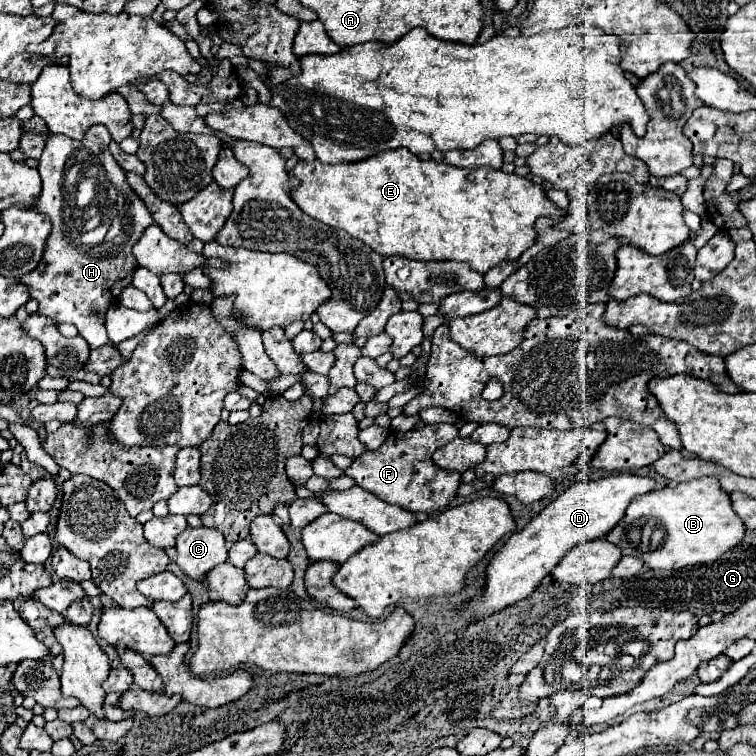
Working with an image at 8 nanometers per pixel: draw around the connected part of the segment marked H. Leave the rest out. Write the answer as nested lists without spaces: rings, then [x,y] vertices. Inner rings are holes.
[[[92,127],[92,131],[88,131],[88,135],[82,141],[68,139],[64,135],[48,137],[46,147],[40,157],[40,165],[38,165],[38,171],[42,177],[42,193],[40,193],[40,199],[36,201],[36,209],[52,219],[52,235],[48,237],[48,251],[44,253],[40,267],[20,277],[20,281],[28,285],[30,297],[38,301],[38,313],[44,317],[50,317],[56,323],[76,325],[80,337],[88,341],[90,349],[98,349],[110,343],[106,335],[106,327],[104,327],[104,315],[108,307],[120,297],[120,293],[132,283],[134,271],[138,269],[132,247],[140,241],[146,227],[154,223],[144,201],[130,189],[126,181],[126,173],[110,155],[108,143],[110,143],[110,135],[106,127]],[[80,177],[92,179],[94,189],[98,189],[94,193],[94,199],[86,207],[76,205]]]

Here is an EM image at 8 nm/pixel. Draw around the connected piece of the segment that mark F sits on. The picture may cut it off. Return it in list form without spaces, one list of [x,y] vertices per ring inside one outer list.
[[[450,423],[424,425],[422,429],[412,429],[406,433],[392,431],[378,451],[366,451],[348,469],[346,475],[352,477],[360,487],[372,491],[380,499],[400,505],[412,513],[440,513],[456,497],[462,483],[462,475],[456,471],[444,471],[432,463],[432,453],[458,437],[458,427]]]

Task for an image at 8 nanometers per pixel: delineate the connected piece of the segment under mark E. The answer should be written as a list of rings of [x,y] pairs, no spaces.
[[[406,149],[386,151],[364,163],[348,165],[324,165],[318,159],[312,163],[299,160],[291,173],[302,181],[294,201],[306,215],[328,227],[346,231],[382,257],[398,255],[416,261],[462,261],[478,273],[486,273],[500,261],[516,261],[532,247],[536,241],[534,223],[538,217],[564,215],[564,211],[546,197],[542,185],[526,177],[508,175],[490,167],[460,169],[432,159],[420,161]]]

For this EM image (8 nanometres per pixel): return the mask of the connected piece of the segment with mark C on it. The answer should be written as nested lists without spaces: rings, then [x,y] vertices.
[[[186,527],[186,531],[176,539],[176,565],[186,577],[202,583],[210,569],[228,559],[224,543],[226,541],[220,531],[208,527]]]

